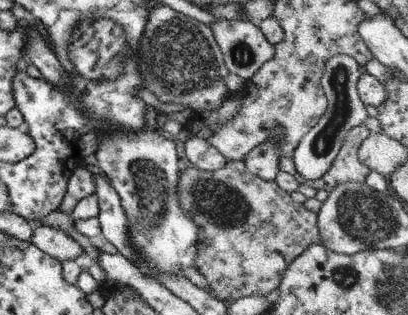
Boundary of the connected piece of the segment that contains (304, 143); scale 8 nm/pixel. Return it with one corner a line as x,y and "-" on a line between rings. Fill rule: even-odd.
344,54
331,56
325,62
319,83
327,100
326,111
320,116
316,126
302,136
293,152
294,166
306,180
318,180
320,176
324,176
324,172
332,166
332,160
336,158
347,132
355,126
364,125
368,114
356,90
359,67
354,58

